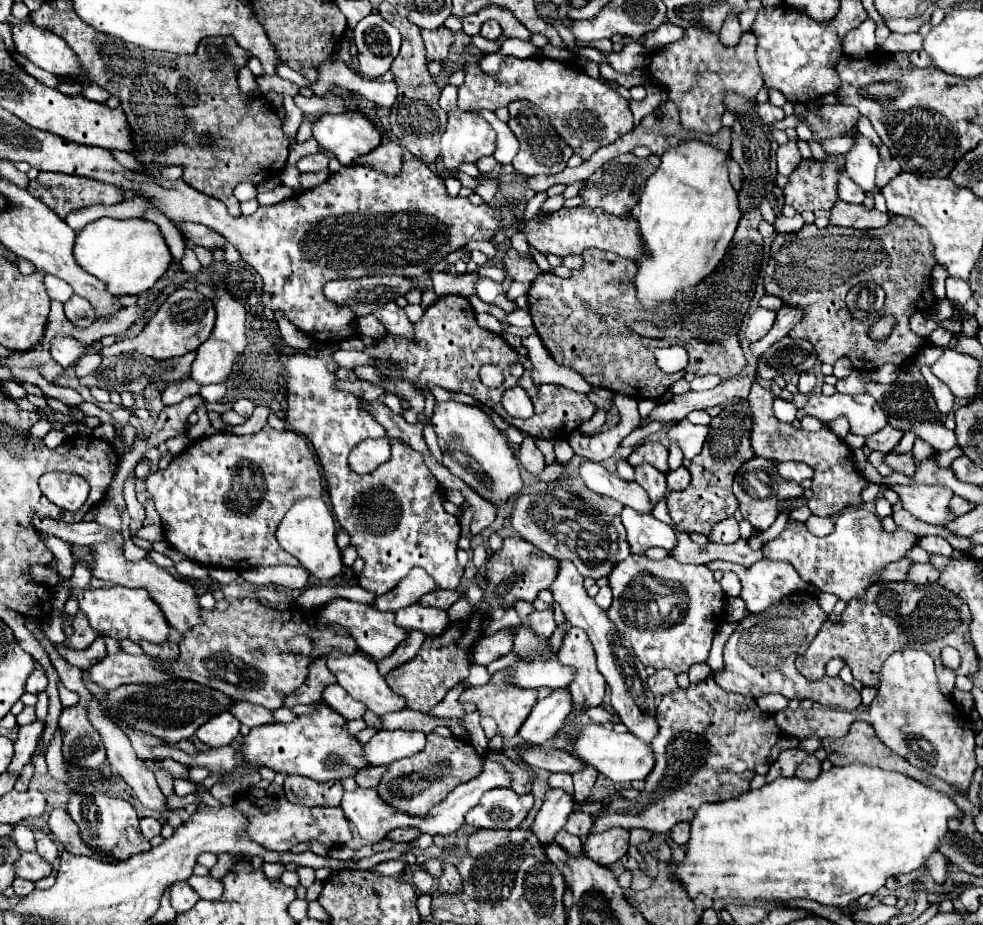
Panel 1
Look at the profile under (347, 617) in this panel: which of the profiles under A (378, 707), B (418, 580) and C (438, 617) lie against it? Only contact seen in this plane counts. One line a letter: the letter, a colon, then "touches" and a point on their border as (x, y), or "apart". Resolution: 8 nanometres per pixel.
A: touches (367, 656)
B: touches (380, 609)
C: touches (399, 626)

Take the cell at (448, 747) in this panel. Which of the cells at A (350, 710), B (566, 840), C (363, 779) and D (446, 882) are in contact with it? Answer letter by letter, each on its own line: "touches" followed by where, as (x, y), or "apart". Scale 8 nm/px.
A: apart
B: apart
C: touches (381, 776)
D: apart

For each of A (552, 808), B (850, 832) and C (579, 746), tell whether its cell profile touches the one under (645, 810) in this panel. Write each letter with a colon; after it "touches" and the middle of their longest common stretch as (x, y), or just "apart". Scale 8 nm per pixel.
A: apart
B: touches (717, 802)
C: touches (654, 762)

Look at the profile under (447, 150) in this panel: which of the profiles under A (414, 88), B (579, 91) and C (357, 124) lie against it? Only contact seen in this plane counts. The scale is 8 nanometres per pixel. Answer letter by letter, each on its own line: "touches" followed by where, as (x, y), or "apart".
A: touches (442, 134)
B: touches (466, 110)
C: apart

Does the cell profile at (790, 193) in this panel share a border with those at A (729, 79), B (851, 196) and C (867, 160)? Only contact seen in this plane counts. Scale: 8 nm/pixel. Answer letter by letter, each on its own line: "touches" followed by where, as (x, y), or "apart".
A: apart
B: touches (838, 184)
C: touches (845, 162)

